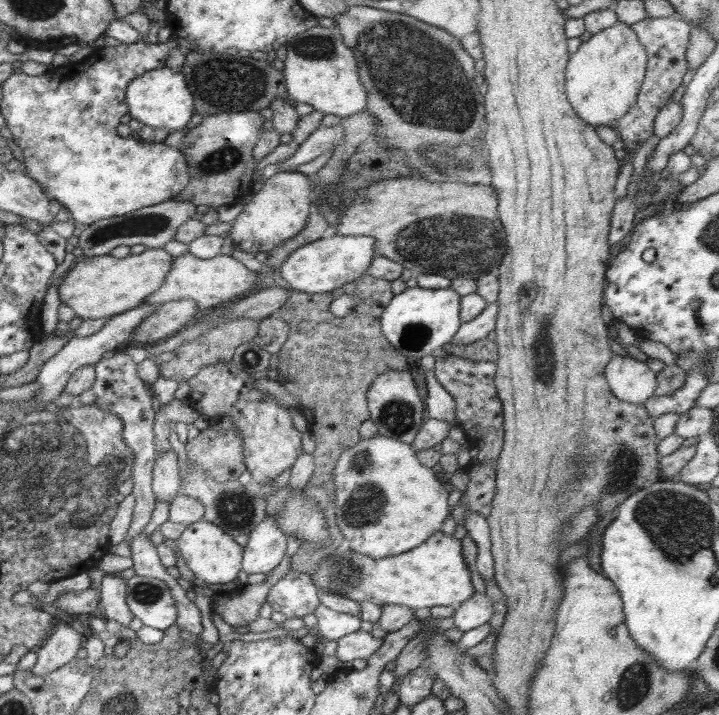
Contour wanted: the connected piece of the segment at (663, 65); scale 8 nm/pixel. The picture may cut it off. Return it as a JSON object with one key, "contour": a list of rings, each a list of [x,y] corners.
{"contour":[[[647,16],[645,20],[632,24],[631,28],[646,50],[648,58],[646,73],[631,112],[612,121],[609,126],[622,136],[622,141],[628,146],[633,146],[653,135],[654,120],[658,111],[672,99],[673,93],[680,87],[682,78],[689,69],[685,55],[691,32],[690,24],[680,17]]]}

